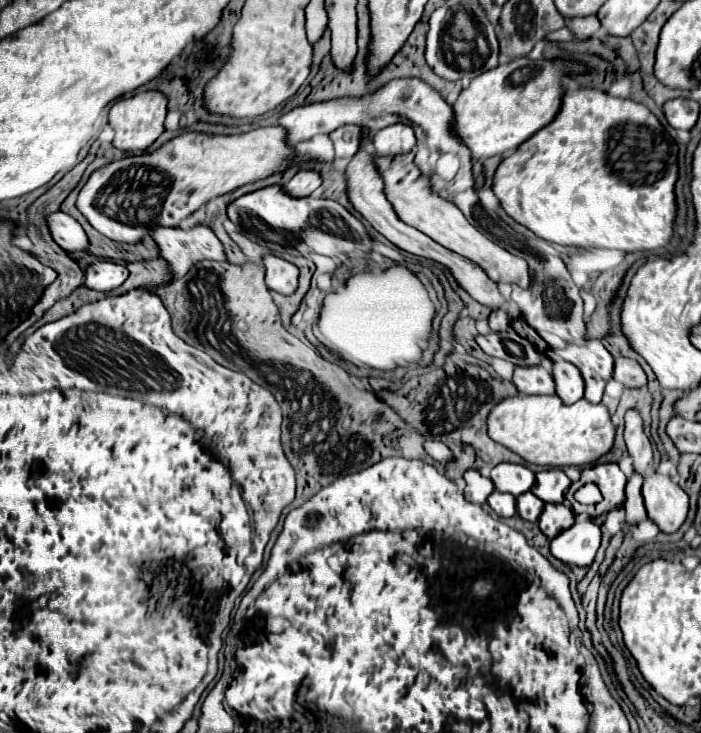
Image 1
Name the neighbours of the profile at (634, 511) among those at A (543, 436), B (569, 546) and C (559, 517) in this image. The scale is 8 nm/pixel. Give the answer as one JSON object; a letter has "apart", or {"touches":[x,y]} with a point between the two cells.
{"A":"apart","B":"apart","C":"apart"}

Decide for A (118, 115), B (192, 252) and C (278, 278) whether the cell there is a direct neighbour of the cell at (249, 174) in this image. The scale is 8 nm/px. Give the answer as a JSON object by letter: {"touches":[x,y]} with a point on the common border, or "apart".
{"A":{"touches":[135,153]},"B":{"touches":[157,227]},"C":"apart"}

